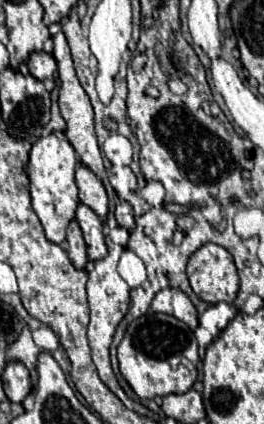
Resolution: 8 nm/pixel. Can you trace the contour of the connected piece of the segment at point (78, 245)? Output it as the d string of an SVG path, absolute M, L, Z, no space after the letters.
M75 220L69 224L65 248L67 248L71 264L75 268L79 268L79 270L85 270L85 266L87 266L87 248L85 248L85 240L83 240L81 228L79 228L79 224Z

